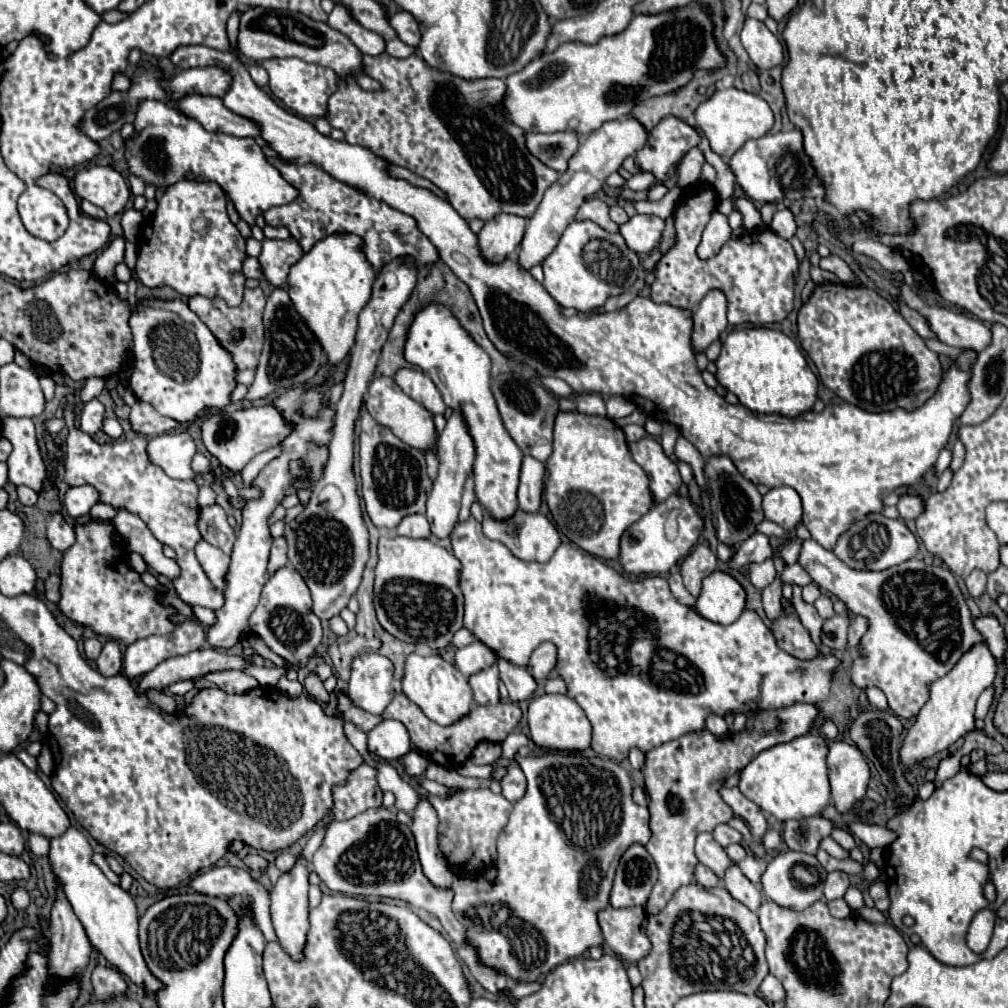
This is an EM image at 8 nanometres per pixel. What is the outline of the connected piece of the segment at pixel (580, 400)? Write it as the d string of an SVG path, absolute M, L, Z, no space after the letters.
M578 394L576 406L582 414L596 414L596 416L606 416L606 406L604 400L598 394Z

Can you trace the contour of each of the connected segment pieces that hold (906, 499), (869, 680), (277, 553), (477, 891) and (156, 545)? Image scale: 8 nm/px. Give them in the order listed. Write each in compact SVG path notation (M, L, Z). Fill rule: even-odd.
M902 496L898 502L898 512L902 520L914 520L922 514L924 510L924 502L918 496Z
M802 540L798 562L800 566L806 568L810 578L822 590L830 592L832 596L840 598L846 604L846 610L850 616L862 616L868 620L868 632L860 638L862 650L854 656L850 678L858 688L868 688L868 686L880 688L888 698L890 710L898 718L906 718L906 720L914 718L930 696L930 690L928 690L930 684L942 678L944 674L948 674L956 666L960 656L964 656L964 652L968 652L974 646L974 640L978 640L980 644L984 642L984 636L974 626L972 612L958 588L956 578L944 566L926 566L922 560L912 558L908 562L902 562L882 572L854 570L854 568L848 568L838 556L824 550L814 540Z
M276 538L272 544L272 552L270 552L270 564L268 564L268 574L274 574L278 568L286 566L288 556L286 556L286 538Z
M548 752L542 756L520 756L514 760L526 774L526 794L514 802L514 810L498 838L500 878L490 886L484 878L456 876L452 882L452 912L466 924L468 942L478 948L486 966L500 968L512 980L536 982L558 964L578 958L592 946L602 946L596 914L608 906L618 860L632 844L650 840L648 808L632 800L632 780L626 768L614 760L586 758L580 752Z
M118 512L112 518L112 526L116 528L116 532L124 538L124 544L130 552L136 552L142 556L142 560L158 574L168 576L170 580L176 578L180 574L180 568L174 560L166 558L162 554L162 544L152 536L150 528L136 516L130 512Z

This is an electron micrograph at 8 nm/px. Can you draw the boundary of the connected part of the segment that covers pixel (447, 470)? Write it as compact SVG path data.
M454 412L446 428L438 434L436 438L436 450L438 450L438 460L440 460L440 470L434 480L432 492L426 500L426 518L430 522L430 532L436 538L448 538L450 532L454 530L458 522L458 512L460 512L460 498L464 490L464 482L472 474L472 464L474 464L474 442L466 430L464 418L460 412Z

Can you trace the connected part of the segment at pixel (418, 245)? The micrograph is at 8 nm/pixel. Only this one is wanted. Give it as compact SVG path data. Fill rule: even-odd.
M268 156L268 162L278 168L284 180L298 190L298 198L292 204L276 206L264 212L266 224L288 228L290 234L300 242L304 252L308 252L308 248L312 248L316 240L322 240L332 232L354 232L364 238L364 254L376 270L384 268L388 262L400 256L410 256L418 266L432 264L440 258L432 242L416 228L416 222L410 216L390 208L380 200L370 200L360 190L334 180L330 174L312 164L290 164L272 156Z

